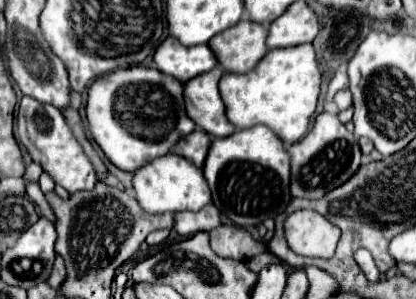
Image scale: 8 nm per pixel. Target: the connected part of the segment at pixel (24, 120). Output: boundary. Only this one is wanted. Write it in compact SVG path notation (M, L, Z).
M22 97L18 111L18 141L28 149L32 161L40 163L42 169L50 173L54 183L62 185L68 193L90 189L96 185L98 175L92 161L84 153L82 145L76 141L62 111L56 109L54 105L40 103L32 97Z

